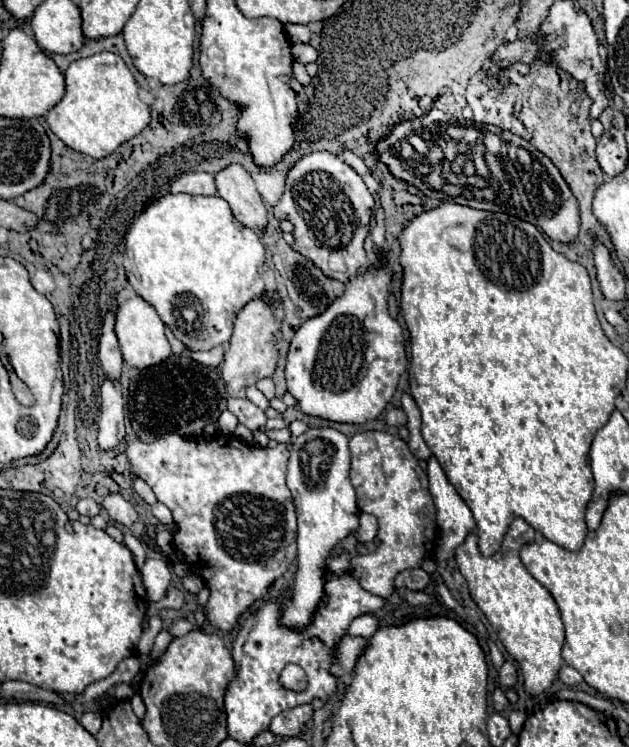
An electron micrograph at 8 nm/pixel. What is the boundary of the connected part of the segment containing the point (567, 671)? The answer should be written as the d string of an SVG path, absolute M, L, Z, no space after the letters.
M563 666L561 670L559 670L559 680L563 682L563 684L567 684L567 686L577 686L579 682L583 682L583 676L575 670L575 668L571 668L571 666Z

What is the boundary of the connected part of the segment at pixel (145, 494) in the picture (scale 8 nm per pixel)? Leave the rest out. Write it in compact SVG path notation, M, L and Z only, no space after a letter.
M135 478L133 480L133 488L135 488L135 492L149 504L149 506L153 506L155 502L157 502L157 498L155 498L155 494L153 494L153 490L141 480L141 478Z

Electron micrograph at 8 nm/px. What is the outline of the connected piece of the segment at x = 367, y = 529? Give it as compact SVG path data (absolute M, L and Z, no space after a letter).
M371 514L359 516L359 528L353 532L357 542L367 546L367 550L373 550L373 538L377 536L377 518Z

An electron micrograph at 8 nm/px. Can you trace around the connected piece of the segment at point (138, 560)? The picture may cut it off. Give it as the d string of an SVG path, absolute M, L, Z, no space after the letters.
M129 530L124 531L124 541L134 556L136 567L140 570L146 560L146 552L142 541Z

